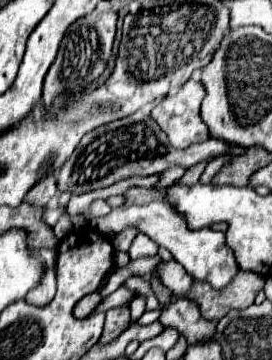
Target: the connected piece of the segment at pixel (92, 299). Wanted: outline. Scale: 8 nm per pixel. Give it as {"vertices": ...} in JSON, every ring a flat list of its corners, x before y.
{"vertices":[[98,292,88,294,86,298,82,298,82,300,74,306,74,316,76,316,76,318,86,318,86,316,94,310,94,306,100,304,100,300,102,300,102,296,100,296]]}

